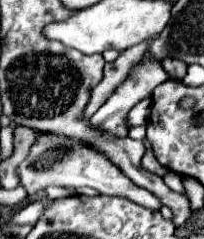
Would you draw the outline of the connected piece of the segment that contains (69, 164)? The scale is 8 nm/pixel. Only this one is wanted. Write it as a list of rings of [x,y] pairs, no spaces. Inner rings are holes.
[[[42,136],[32,148],[28,158],[18,166],[16,170],[20,184],[26,188],[28,194],[36,194],[40,190],[44,190],[46,186],[54,184],[54,186],[70,186],[70,188],[80,188],[80,186],[90,186],[94,190],[98,190],[100,194],[108,194],[108,196],[120,196],[120,198],[128,198],[144,208],[150,210],[160,210],[162,202],[150,194],[148,190],[142,190],[140,186],[134,186],[134,182],[130,182],[130,178],[126,178],[122,174],[122,170],[118,170],[118,166],[114,166],[104,154],[96,154],[90,148],[68,140],[68,138],[56,138],[56,136]]]

